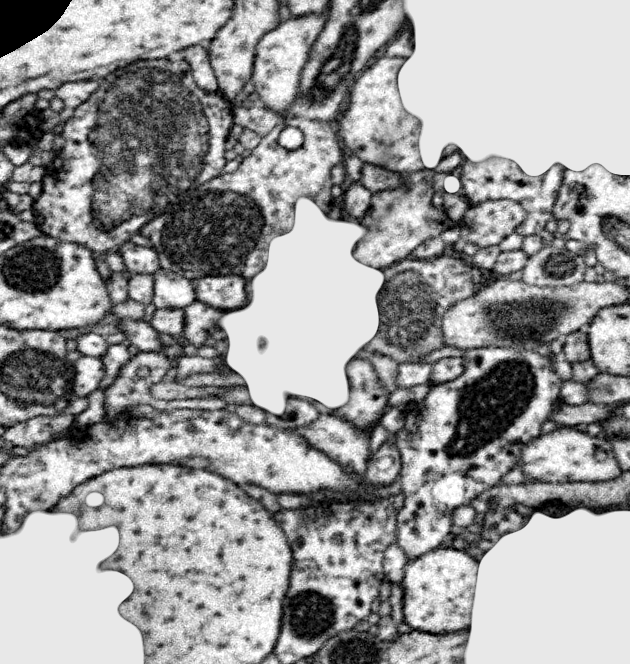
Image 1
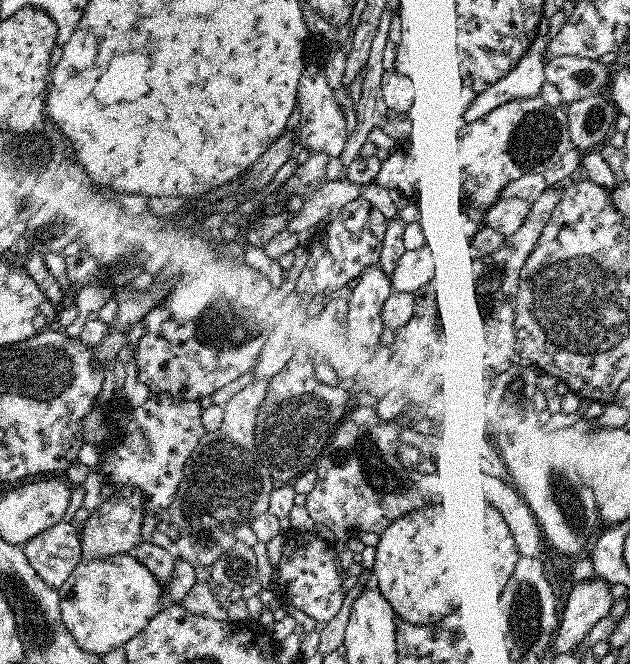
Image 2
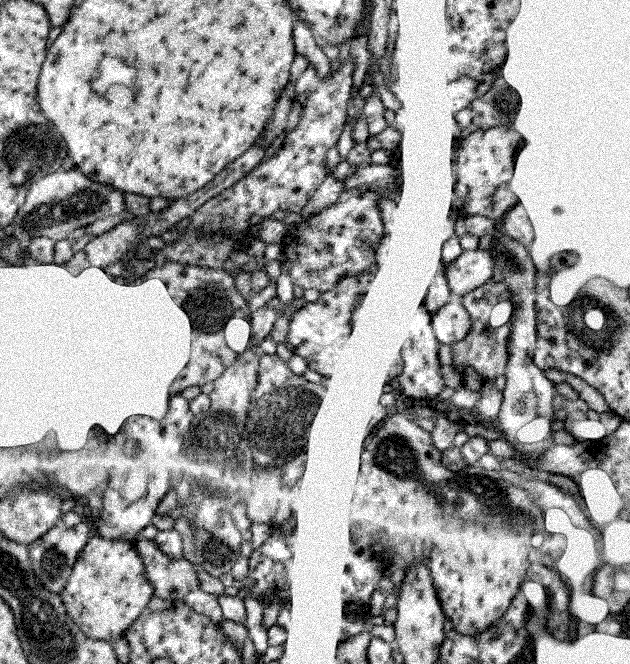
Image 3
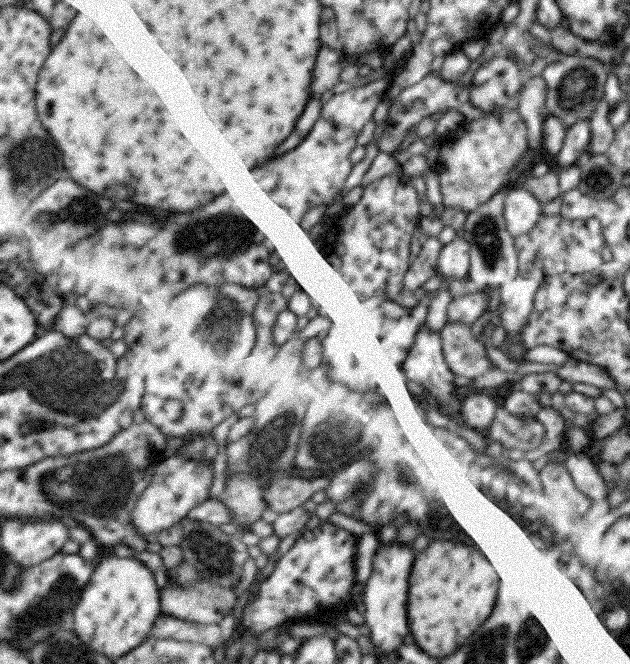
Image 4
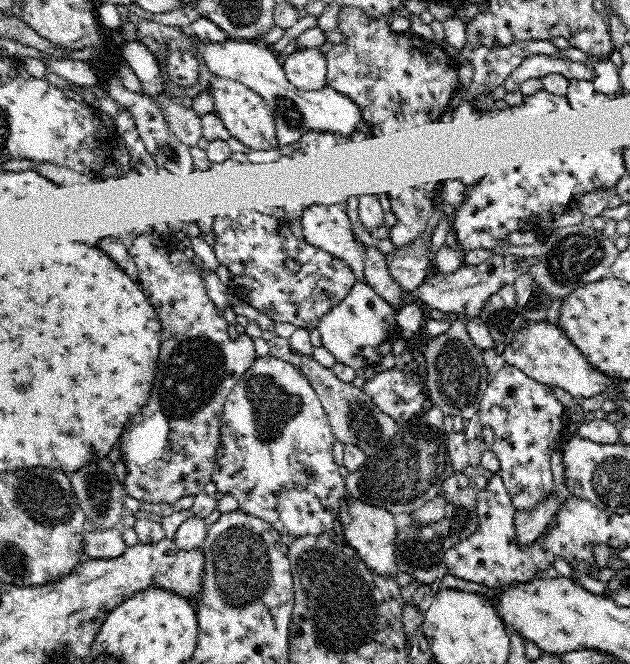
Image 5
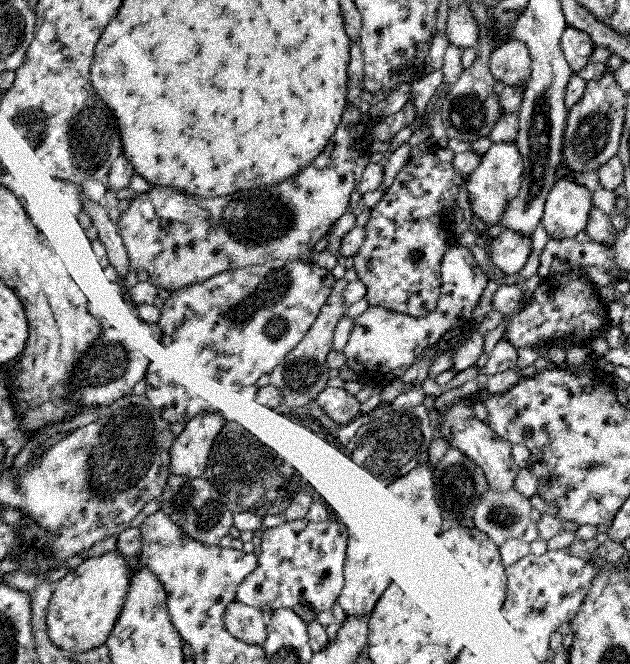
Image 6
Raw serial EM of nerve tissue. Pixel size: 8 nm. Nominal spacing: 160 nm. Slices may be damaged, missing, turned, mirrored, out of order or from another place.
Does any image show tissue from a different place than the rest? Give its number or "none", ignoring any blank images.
none

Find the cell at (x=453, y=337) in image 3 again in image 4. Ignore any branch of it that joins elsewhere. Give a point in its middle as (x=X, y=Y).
(x=465, y=310)

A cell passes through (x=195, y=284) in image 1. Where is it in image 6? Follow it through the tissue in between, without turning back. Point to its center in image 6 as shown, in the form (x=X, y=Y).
(x=508, y=252)

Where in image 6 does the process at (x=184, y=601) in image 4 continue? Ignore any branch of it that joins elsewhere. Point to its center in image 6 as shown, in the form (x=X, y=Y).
(x=244, y=623)

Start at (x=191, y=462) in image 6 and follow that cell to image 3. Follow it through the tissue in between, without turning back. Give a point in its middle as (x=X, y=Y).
(x=133, y=493)

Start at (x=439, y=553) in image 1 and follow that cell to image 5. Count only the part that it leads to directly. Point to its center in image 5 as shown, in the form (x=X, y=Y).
(x=146, y=642)

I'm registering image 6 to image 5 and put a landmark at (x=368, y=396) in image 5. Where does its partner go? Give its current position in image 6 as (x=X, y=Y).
(x=323, y=384)

